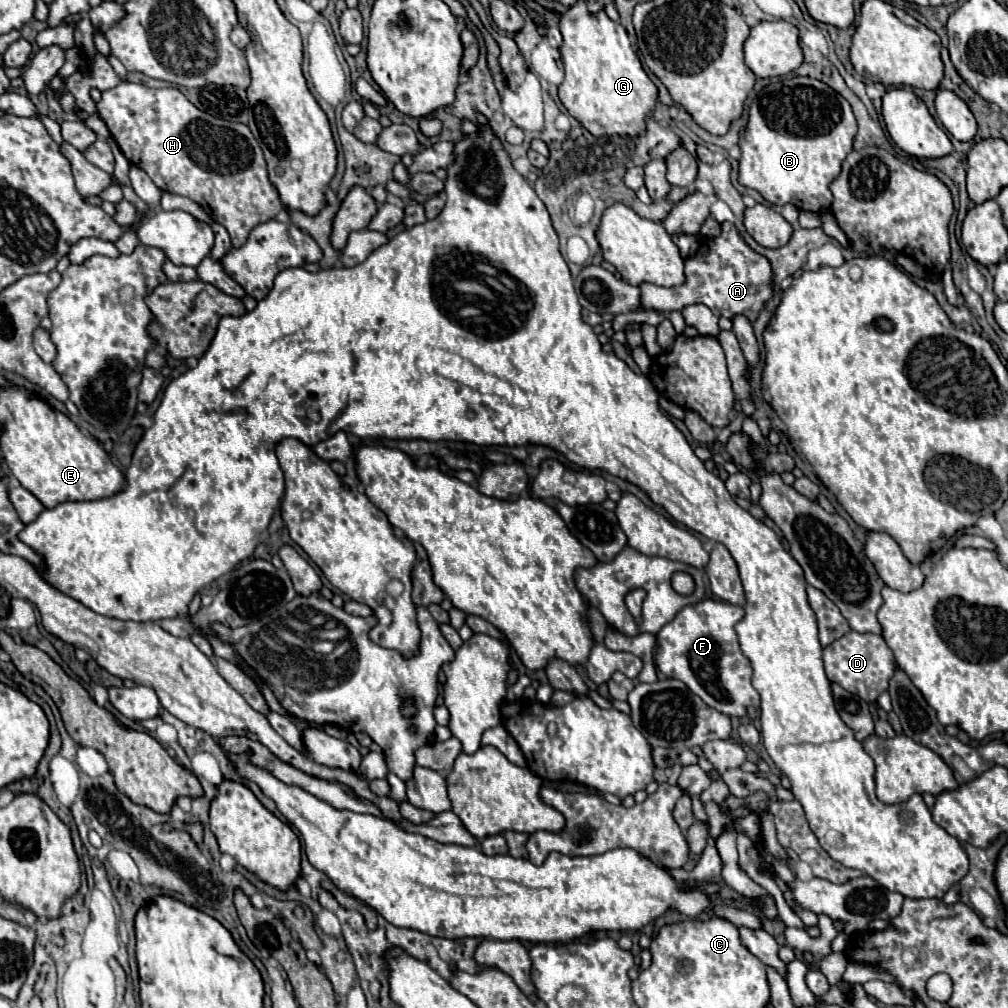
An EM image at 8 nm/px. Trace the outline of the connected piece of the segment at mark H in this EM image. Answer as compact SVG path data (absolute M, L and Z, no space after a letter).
M122 82L116 88L102 92L102 98L96 106L128 162L146 170L160 190L186 196L200 204L214 222L228 230L234 248L246 242L248 232L256 224L276 218L276 214L284 208L274 184L268 178L262 148L246 124L228 122L198 110L176 88L148 88L134 82Z

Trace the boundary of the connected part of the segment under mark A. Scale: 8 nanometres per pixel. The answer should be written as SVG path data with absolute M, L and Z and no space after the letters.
M732 222L722 224L722 232L716 238L710 238L700 244L698 252L684 262L684 284L662 288L656 284L642 282L640 288L640 308L642 310L660 310L672 312L682 310L688 304L706 304L716 316L734 318L734 314L746 314L750 322L756 320L758 312L764 308L764 302L772 296L772 268L770 262L756 254L738 234Z

